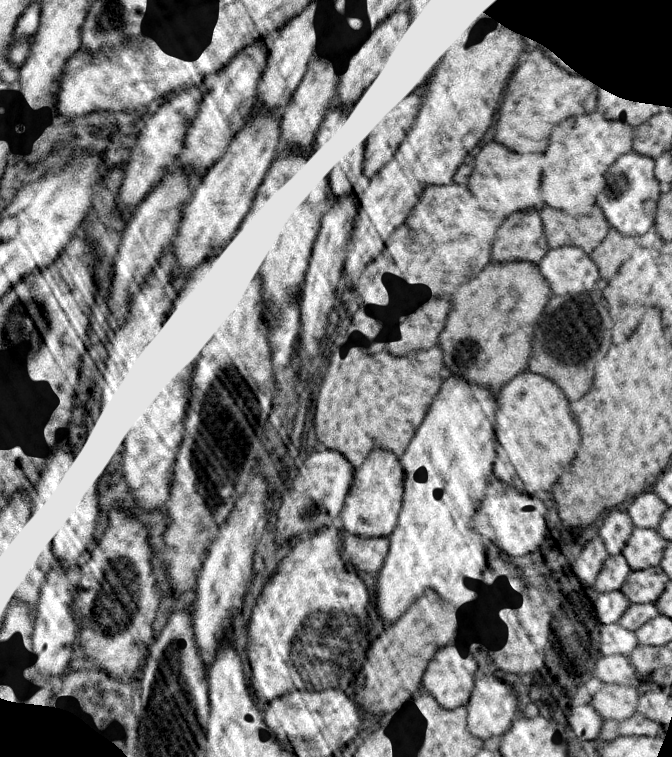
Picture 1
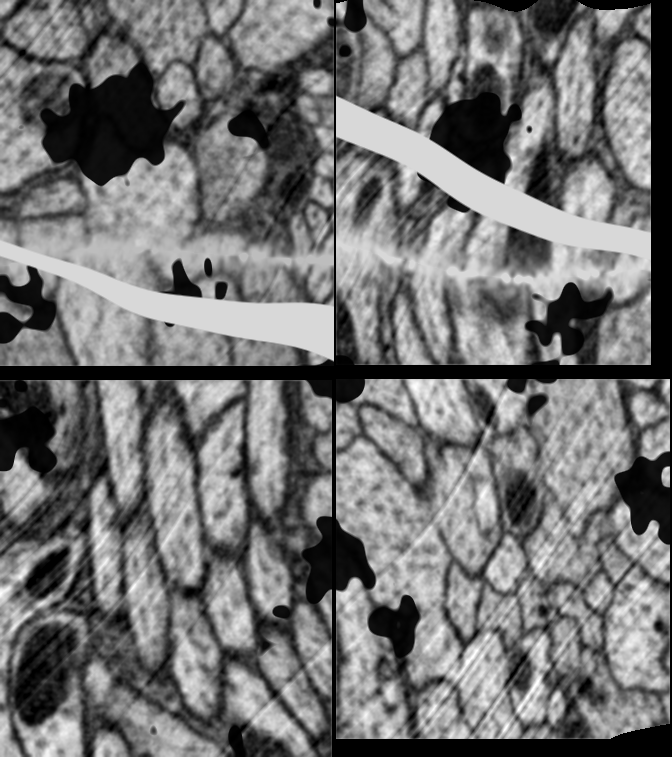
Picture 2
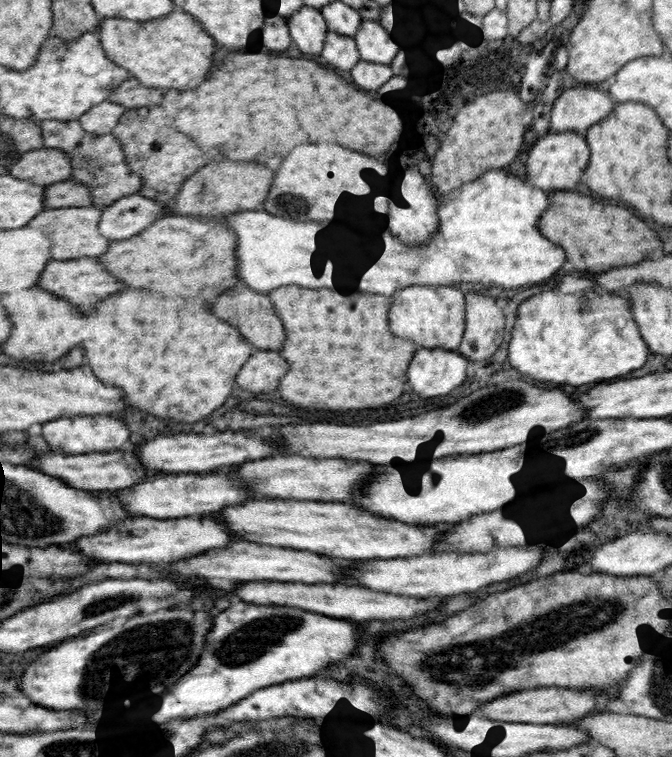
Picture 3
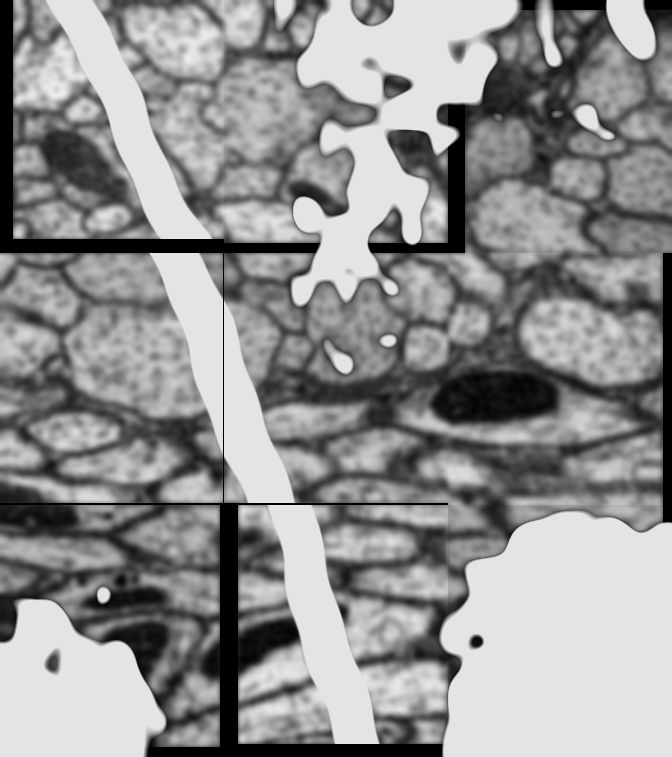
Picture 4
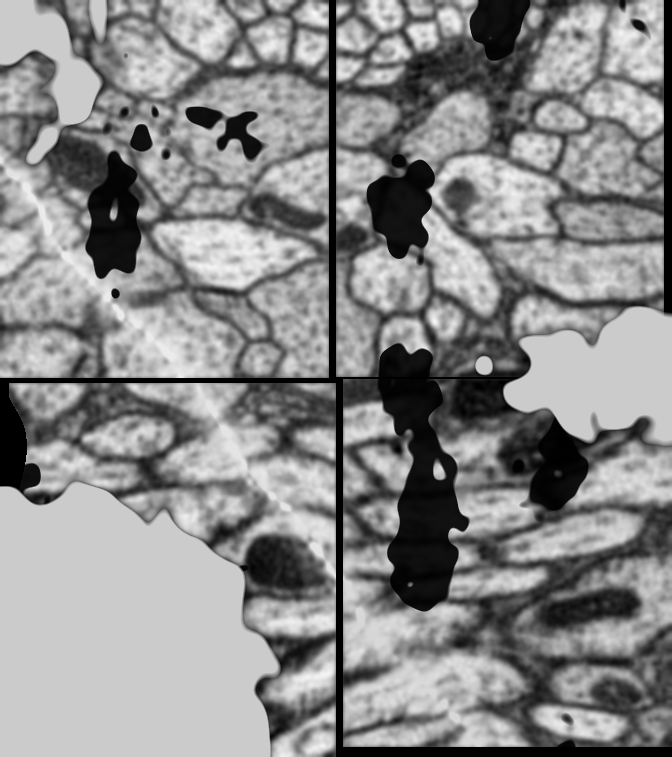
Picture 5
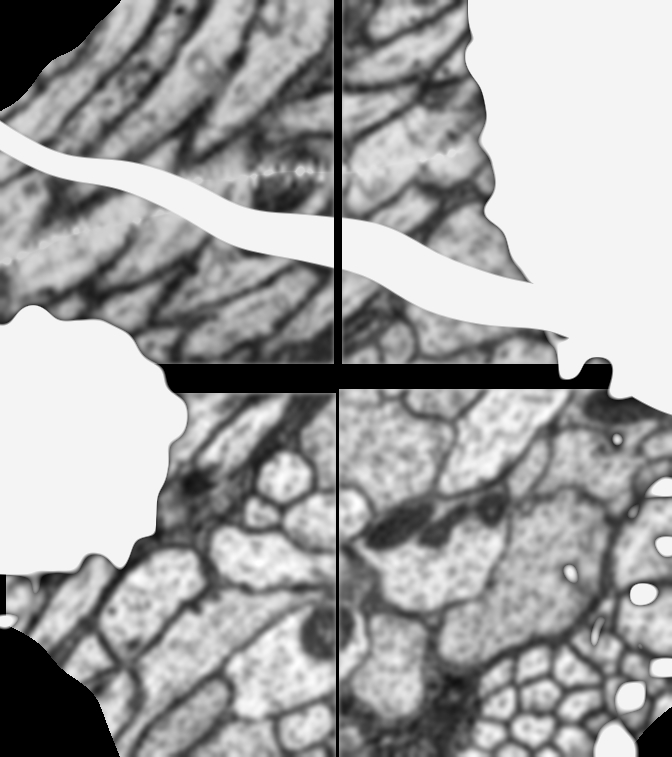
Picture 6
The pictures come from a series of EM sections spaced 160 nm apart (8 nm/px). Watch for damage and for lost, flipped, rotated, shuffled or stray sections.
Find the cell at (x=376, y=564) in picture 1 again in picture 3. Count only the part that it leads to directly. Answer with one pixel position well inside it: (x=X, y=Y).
(x=486, y=324)

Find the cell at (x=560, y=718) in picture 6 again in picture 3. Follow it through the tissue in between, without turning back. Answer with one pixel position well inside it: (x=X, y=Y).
(x=341, y=18)

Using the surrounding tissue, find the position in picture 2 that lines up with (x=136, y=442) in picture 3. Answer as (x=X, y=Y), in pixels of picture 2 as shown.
(x=291, y=588)

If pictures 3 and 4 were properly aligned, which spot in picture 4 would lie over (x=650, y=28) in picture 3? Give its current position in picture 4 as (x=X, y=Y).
(x=655, y=75)

